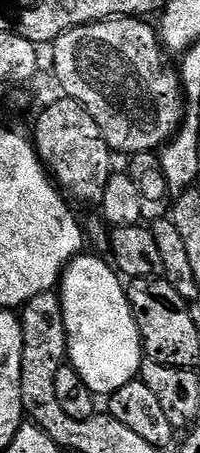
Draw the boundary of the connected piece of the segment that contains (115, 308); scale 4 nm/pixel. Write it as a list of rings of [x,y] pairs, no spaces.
[[[83,252],[73,258],[60,279],[60,297],[68,336],[68,362],[76,368],[76,372],[80,372],[80,380],[88,384],[95,396],[109,396],[139,377],[144,361],[142,336],[126,295],[126,286],[117,269],[105,257],[89,253]]]

